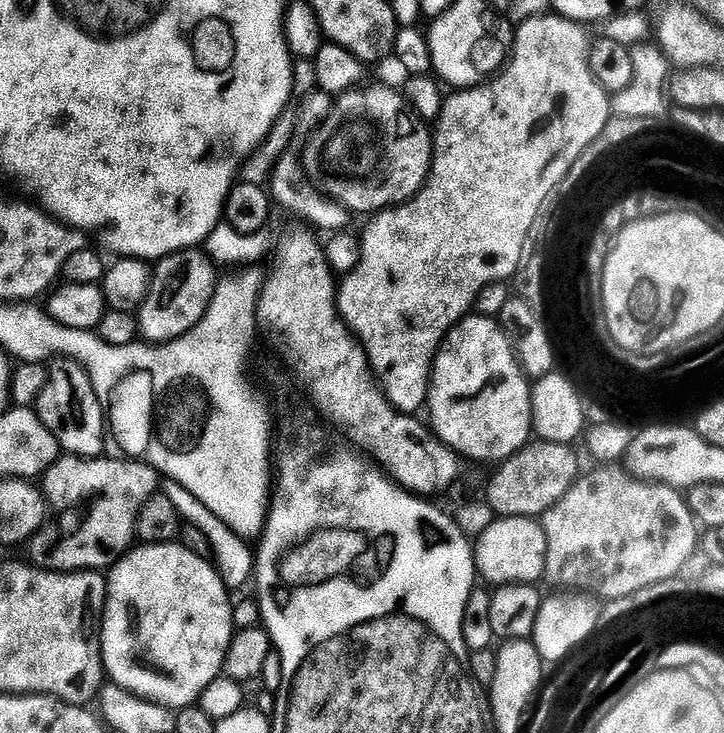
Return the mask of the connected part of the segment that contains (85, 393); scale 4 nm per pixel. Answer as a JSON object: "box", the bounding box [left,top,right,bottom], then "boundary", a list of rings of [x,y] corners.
{"box":[36,362,106,458],"boundary":[[[56,362],[48,368],[48,381],[36,399],[36,417],[52,431],[61,449],[69,456],[100,458],[104,452],[106,436],[106,408],[100,405],[101,397],[92,385],[92,378],[76,362]]]}

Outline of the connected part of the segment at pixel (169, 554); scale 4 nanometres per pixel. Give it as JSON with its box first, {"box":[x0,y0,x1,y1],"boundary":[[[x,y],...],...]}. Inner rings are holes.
{"box":[98,542,234,710],"boundary":[[[179,542],[170,544],[144,544],[133,547],[112,565],[106,576],[106,599],[102,609],[102,627],[98,632],[98,647],[104,657],[104,670],[107,679],[118,687],[133,692],[143,700],[161,704],[173,710],[191,708],[199,701],[203,692],[216,679],[222,676],[226,654],[232,645],[234,629],[232,624],[233,597],[224,584],[217,567],[211,559],[199,556],[190,549],[184,549]]]}

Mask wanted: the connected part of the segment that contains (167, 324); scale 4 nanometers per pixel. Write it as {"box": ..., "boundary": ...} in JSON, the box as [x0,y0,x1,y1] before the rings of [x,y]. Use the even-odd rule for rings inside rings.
{"box":[138,250,217,345],"boundary":[[[185,250],[165,256],[155,265],[148,294],[138,308],[138,332],[153,345],[166,344],[186,334],[204,317],[216,293],[217,265],[203,251]]]}

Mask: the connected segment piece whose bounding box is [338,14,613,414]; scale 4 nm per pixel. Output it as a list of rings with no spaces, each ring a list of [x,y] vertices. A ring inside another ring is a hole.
[[[537,14],[527,17],[524,24],[516,32],[516,44],[511,45],[510,59],[503,65],[499,74],[493,75],[491,79],[483,84],[477,84],[474,88],[453,91],[445,99],[444,108],[440,111],[439,120],[434,124],[434,139],[432,142],[432,162],[428,172],[428,178],[424,187],[416,196],[407,203],[397,204],[395,207],[385,208],[384,211],[375,213],[367,222],[368,229],[362,232],[360,242],[360,261],[358,266],[347,273],[338,284],[338,307],[344,323],[352,330],[352,335],[360,341],[368,356],[368,365],[372,368],[372,375],[384,393],[385,399],[396,408],[397,412],[405,414],[416,414],[425,407],[428,399],[428,385],[432,378],[432,363],[436,360],[436,353],[451,328],[464,319],[473,311],[472,303],[487,290],[491,284],[499,280],[511,281],[518,270],[521,261],[522,246],[530,234],[530,226],[533,225],[534,217],[540,209],[540,200],[546,193],[545,186],[540,180],[543,169],[548,160],[552,159],[555,152],[565,147],[567,143],[593,144],[602,134],[602,130],[613,115],[609,93],[604,91],[598,78],[592,72],[592,61],[590,59],[590,39],[586,33],[585,25],[568,20],[559,14]]]

